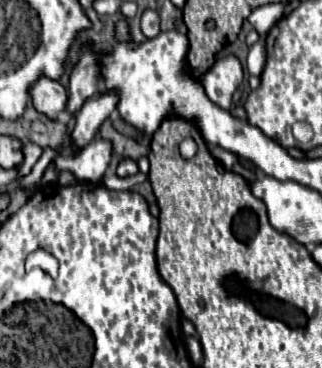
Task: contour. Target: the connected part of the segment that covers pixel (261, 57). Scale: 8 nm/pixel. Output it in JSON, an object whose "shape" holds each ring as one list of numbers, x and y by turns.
{"shape":[[257,42,257,44,253,44,251,50,249,50,247,70,249,70,249,74,259,76,261,70,263,70,263,66,265,66,265,46,263,46,263,42]]}

